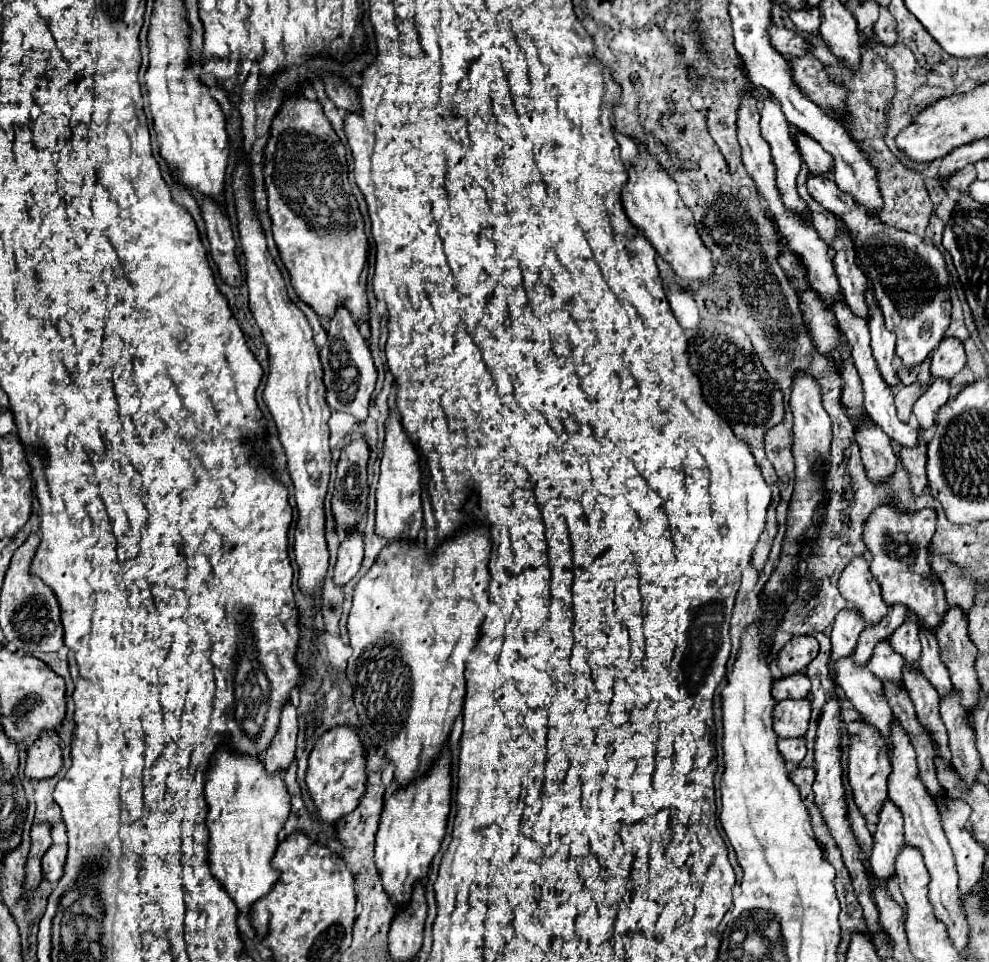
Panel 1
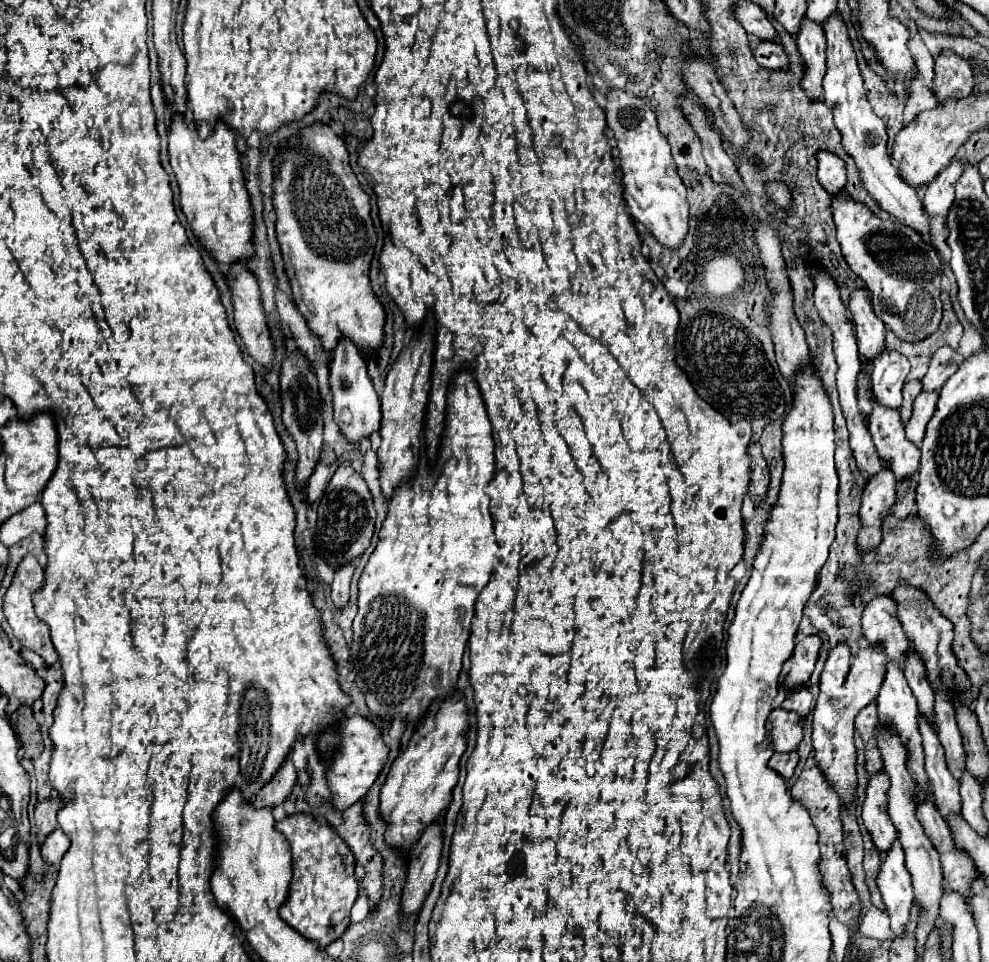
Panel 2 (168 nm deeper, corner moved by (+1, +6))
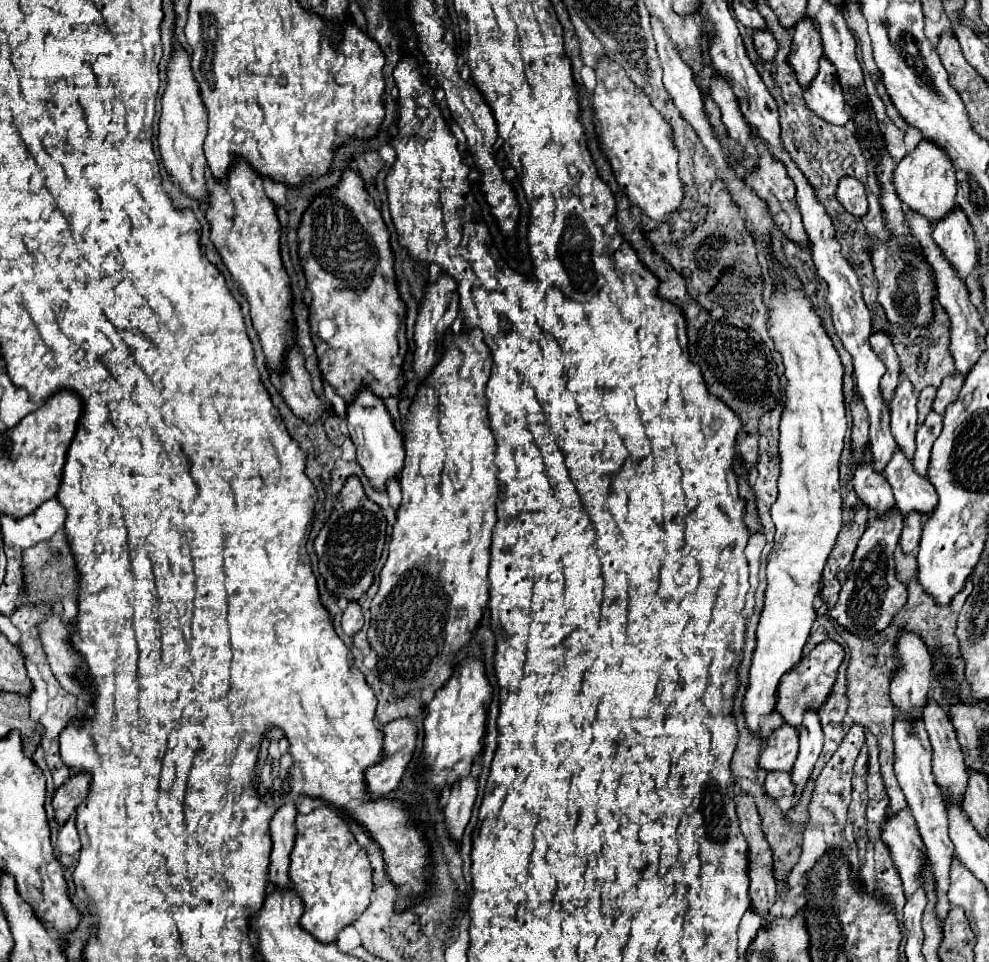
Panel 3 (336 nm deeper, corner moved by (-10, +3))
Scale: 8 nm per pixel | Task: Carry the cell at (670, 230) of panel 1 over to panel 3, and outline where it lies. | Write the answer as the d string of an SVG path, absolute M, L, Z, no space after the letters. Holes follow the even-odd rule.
M602 56L596 66L598 84L594 88L592 106L598 120L598 144L608 158L616 182L630 202L654 220L666 220L682 200L682 184L678 178L678 152L672 144L672 128L664 116L650 104L648 96L632 84L624 68Z

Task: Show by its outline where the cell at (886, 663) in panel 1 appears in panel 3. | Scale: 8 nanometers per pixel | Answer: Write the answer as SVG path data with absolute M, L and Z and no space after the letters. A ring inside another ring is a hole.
M896 718L894 722L894 746L896 746L896 776L900 782L900 788L906 796L908 808L912 810L912 816L916 818L918 830L922 834L922 840L926 844L926 860L930 866L930 872L936 882L936 906L934 912L940 920L940 926L946 920L946 914L950 910L948 902L948 886L950 886L950 864L954 860L954 844L948 836L948 812L944 804L940 804L940 790L936 788L936 782L932 780L932 748L928 744L928 734L924 732L924 722L916 720L902 720Z

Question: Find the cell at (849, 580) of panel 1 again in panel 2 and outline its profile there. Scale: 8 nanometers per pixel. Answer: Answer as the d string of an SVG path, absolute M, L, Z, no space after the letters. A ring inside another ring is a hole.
M879 595L865 603L861 615L861 627L865 639L875 645L883 645L889 661L899 661L903 665L905 653L909 651L909 639L905 637L901 623L897 621L897 605L891 597Z

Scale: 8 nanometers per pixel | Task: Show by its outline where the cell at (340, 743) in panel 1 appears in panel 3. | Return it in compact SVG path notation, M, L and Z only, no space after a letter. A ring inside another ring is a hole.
M400 718L384 728L384 762L366 770L366 788L372 798L380 798L398 788L412 754L416 750L418 728L414 720Z

